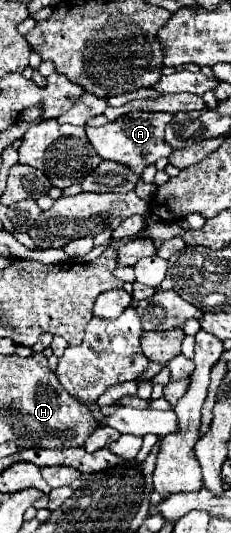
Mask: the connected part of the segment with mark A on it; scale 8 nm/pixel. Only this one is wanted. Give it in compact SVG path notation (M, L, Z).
M131 111L127 115L121 115L113 123L107 123L103 127L89 127L87 137L91 145L95 147L97 155L103 161L117 161L121 165L129 165L133 173L141 177L143 169L153 165L159 157L169 155L173 149L165 143L163 129L173 119L171 113L147 113L147 111Z

